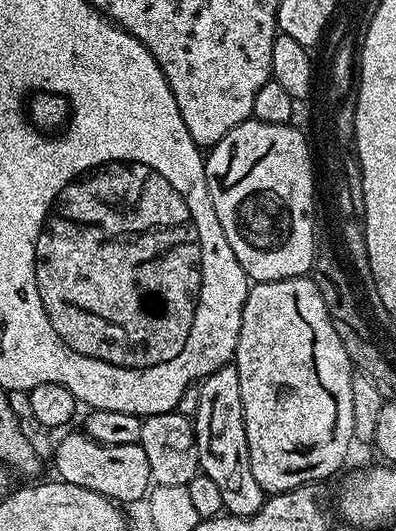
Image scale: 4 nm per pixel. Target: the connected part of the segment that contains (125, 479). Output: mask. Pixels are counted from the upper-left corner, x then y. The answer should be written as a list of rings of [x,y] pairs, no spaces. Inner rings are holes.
[[[64,435],[56,447],[56,471],[61,480],[70,485],[82,485],[117,504],[136,503],[149,494],[153,486],[149,458],[139,443],[130,445],[102,445],[88,435]]]

